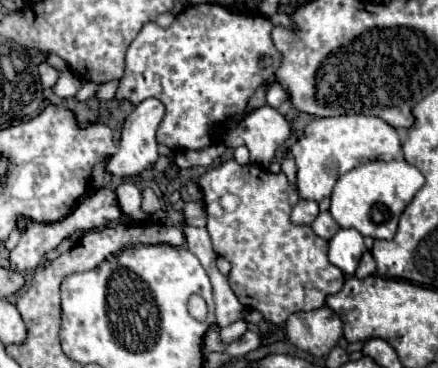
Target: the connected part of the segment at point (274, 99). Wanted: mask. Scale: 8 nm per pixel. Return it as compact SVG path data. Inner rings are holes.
M273 82L273 84L269 86L269 90L267 90L267 106L279 108L285 100L287 100L285 90L281 90L281 86L279 86L277 82Z

